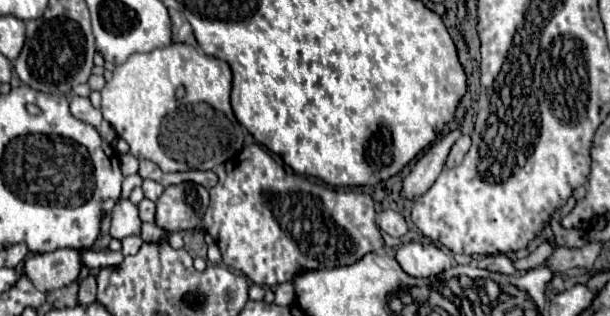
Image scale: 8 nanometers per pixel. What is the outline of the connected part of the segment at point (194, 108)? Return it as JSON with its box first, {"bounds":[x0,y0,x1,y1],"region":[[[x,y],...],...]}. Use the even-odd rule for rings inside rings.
{"bounds":[101,43,243,171],"region":[[[171,43],[149,53],[133,53],[125,63],[113,69],[111,81],[101,89],[101,113],[111,123],[115,133],[131,147],[131,155],[137,159],[149,159],[163,171],[207,171],[235,157],[243,147],[243,127],[233,115],[231,103],[231,69],[223,59],[205,55],[185,43]],[[177,87],[185,87],[185,97],[177,99]]]}

